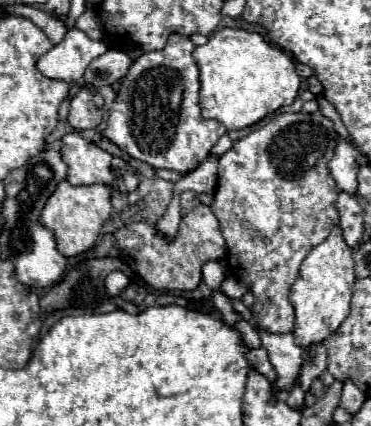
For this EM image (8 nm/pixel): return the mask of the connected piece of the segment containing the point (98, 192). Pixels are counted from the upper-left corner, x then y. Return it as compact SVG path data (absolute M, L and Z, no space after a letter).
M61 181L57 185L55 193L49 197L49 201L43 209L41 223L45 227L49 227L51 231L55 231L57 247L65 257L85 253L87 249L91 249L95 245L103 223L111 217L111 209L113 209L111 197L113 197L113 189L107 185L75 187L75 185L69 185L67 181Z

